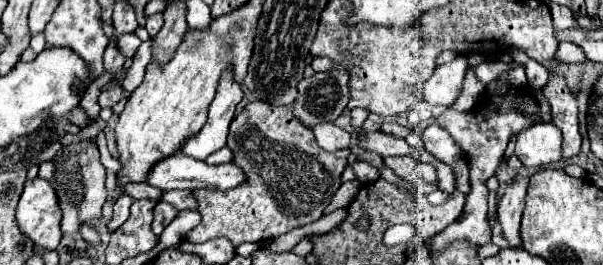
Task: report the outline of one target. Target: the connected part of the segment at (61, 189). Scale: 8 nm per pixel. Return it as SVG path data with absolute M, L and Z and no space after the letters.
M80 140L72 142L66 148L60 150L60 156L54 156L52 160L46 160L40 164L40 178L50 180L54 186L58 198L60 198L60 208L64 212L62 216L62 232L76 232L80 230L82 220L92 220L92 224L100 222L100 208L106 202L106 188L104 188L104 178L106 170L100 164L100 152L92 140Z

